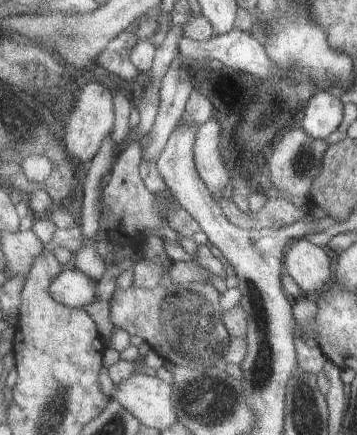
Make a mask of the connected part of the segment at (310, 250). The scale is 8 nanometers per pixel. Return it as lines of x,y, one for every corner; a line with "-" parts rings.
299,239
293,241
282,254
285,273
293,279
300,291
321,291
332,277
331,260
321,247

